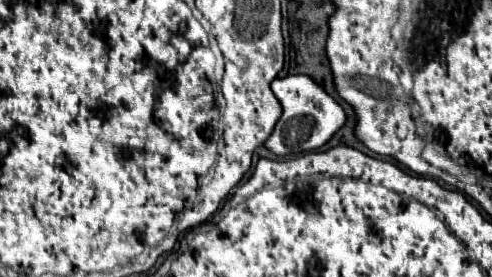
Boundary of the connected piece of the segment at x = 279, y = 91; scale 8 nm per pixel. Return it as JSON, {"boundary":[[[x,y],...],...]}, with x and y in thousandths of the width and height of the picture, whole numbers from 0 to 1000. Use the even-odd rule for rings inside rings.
{"boundary":[[[583,271],[575,285],[555,285],[551,329],[563,350],[563,365],[571,372],[575,415],[567,422],[555,480],[547,487],[547,502],[535,523],[563,567],[591,567],[591,560],[608,560],[608,552],[624,552],[624,545],[657,531],[673,502],[673,487],[701,444],[705,422],[705,437],[713,437],[720,451],[715,426],[722,419],[722,401],[717,390],[701,372],[683,329],[681,350],[677,350],[677,336],[673,336],[675,350],[669,350],[657,329],[657,314],[648,314],[624,271]],[[685,368],[701,401],[685,379]],[[701,404],[705,422],[701,422]]]}

